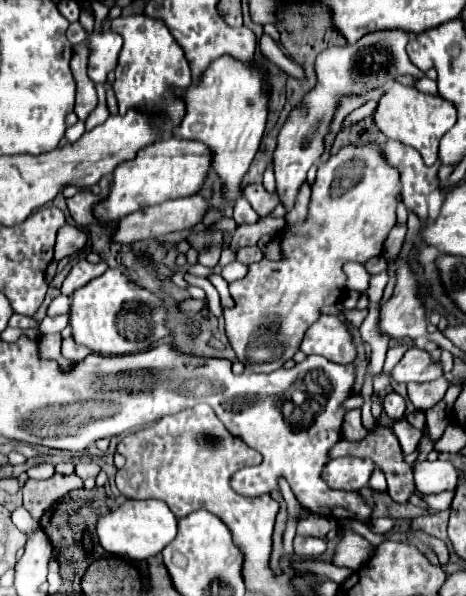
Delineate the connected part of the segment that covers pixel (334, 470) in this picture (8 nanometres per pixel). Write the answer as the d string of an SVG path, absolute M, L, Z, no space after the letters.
M346 456L330 460L322 470L322 478L334 490L360 490L362 486L368 484L372 470L374 470L372 460Z

